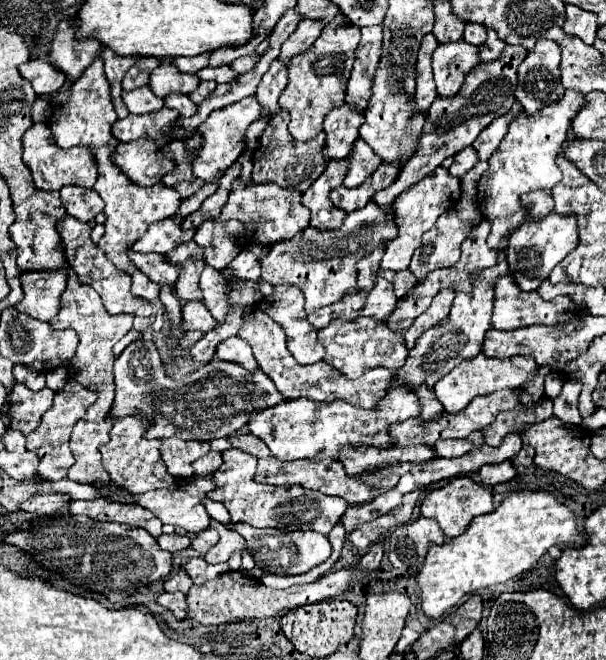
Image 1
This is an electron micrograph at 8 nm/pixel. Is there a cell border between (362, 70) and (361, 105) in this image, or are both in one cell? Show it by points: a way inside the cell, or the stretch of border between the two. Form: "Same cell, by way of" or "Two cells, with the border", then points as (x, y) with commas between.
Same cell, by way of (360, 104)

